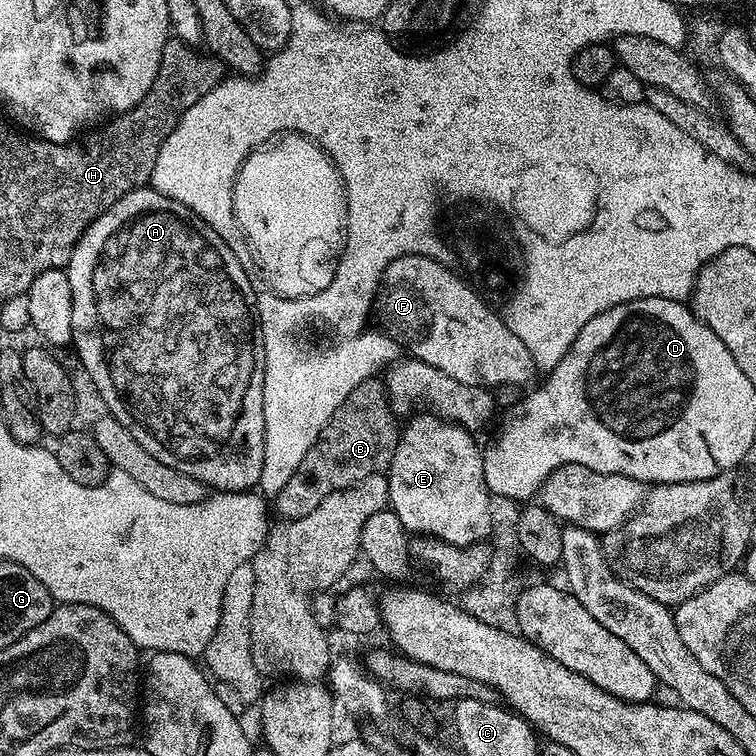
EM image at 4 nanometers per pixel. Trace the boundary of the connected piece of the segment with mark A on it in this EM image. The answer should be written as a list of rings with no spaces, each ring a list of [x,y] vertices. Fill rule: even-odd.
[[[145,186],[138,190],[130,190],[130,194],[118,198],[118,202],[114,202],[114,206],[110,206],[110,210],[102,213],[81,234],[79,242],[72,247],[72,256],[68,259],[66,271],[72,295],[72,344],[74,349],[76,348],[77,354],[80,355],[80,364],[88,371],[88,376],[92,379],[97,394],[104,399],[104,404],[108,407],[105,409],[111,416],[118,418],[118,422],[122,422],[122,426],[126,426],[126,430],[130,430],[130,434],[134,434],[134,438],[138,438],[138,442],[142,442],[142,446],[146,446],[146,450],[150,450],[150,454],[154,454],[154,458],[158,458],[158,462],[166,462],[166,466],[174,466],[174,470],[182,470],[182,474],[190,474],[190,478],[198,478],[207,489],[216,492],[247,492],[259,485],[264,461],[264,339],[260,329],[260,315],[256,309],[256,295],[252,289],[253,279],[246,274],[244,261],[238,255],[237,249],[235,247],[232,249],[227,244],[228,242],[225,237],[219,236],[205,220],[198,218],[198,214],[194,214],[189,208],[182,206],[182,202],[157,192],[151,186]]]

